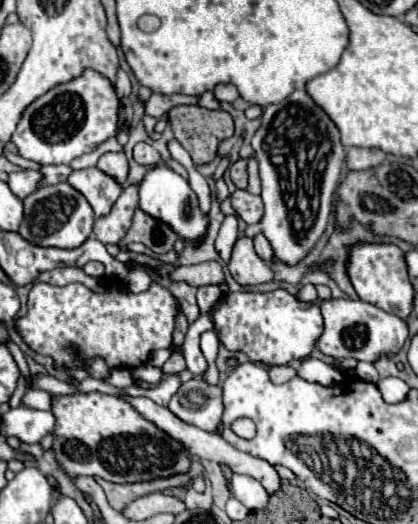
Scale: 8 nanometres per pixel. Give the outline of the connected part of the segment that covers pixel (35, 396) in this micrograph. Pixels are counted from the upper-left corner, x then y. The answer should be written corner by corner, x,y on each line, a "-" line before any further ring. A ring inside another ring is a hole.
28,390
22,402
30,408
36,408
36,410
50,410
52,408
52,396
44,390

